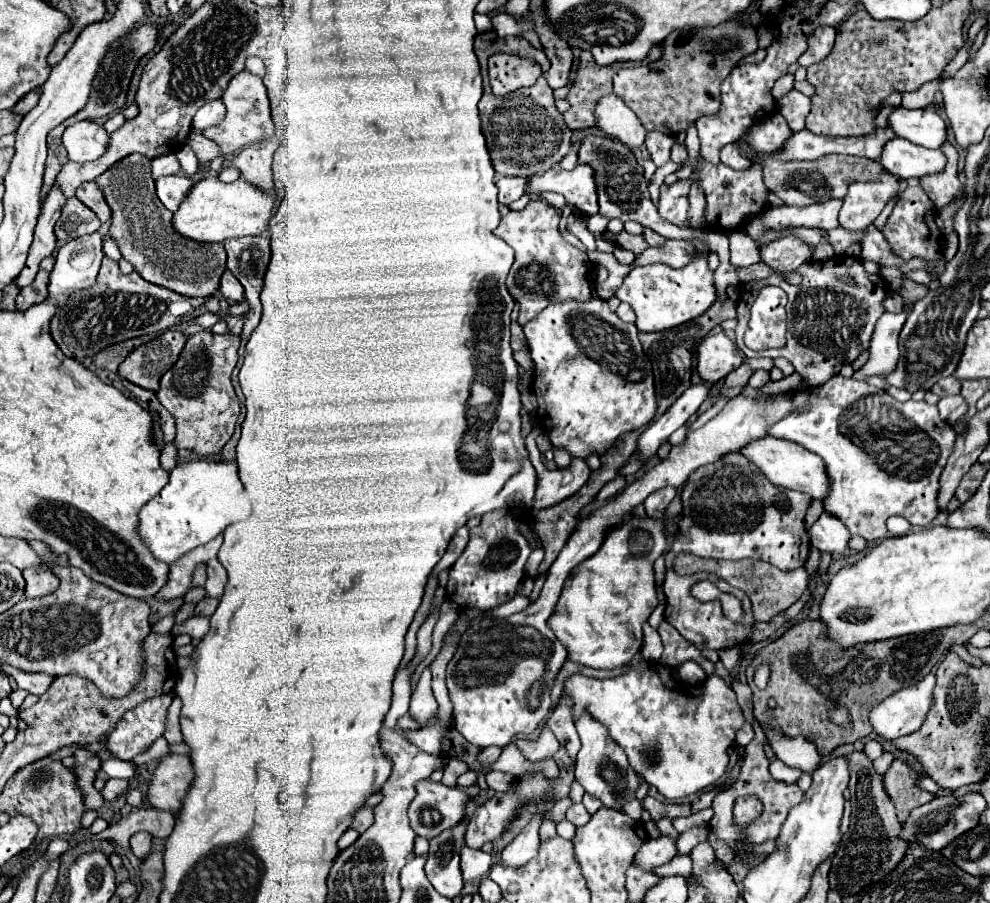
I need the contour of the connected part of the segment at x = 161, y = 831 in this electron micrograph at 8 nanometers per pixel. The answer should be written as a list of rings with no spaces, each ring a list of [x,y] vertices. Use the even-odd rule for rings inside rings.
[[[152,808],[132,810],[120,822],[116,822],[110,828],[92,835],[91,840],[114,840],[120,846],[126,846],[130,836],[140,832],[140,830],[150,832],[154,838],[168,838],[174,830],[174,816],[166,810],[152,810]]]

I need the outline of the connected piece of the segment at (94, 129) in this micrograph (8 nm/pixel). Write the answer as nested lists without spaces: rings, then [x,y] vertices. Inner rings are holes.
[[[84,120],[64,130],[62,142],[70,160],[88,162],[88,160],[100,158],[106,152],[108,132],[100,124]]]

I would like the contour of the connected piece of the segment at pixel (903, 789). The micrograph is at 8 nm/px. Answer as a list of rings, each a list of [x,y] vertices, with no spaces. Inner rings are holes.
[[[896,758],[884,774],[884,786],[896,804],[896,814],[902,824],[914,808],[930,802],[930,798],[936,798],[936,794],[920,788],[920,778],[920,772],[910,768],[910,764],[900,758]]]

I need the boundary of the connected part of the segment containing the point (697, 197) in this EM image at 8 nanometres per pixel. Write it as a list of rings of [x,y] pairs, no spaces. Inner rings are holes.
[[[692,186],[690,190],[690,220],[694,222],[694,226],[698,226],[698,222],[702,222],[704,216],[704,194],[700,194],[702,190],[698,186]]]

